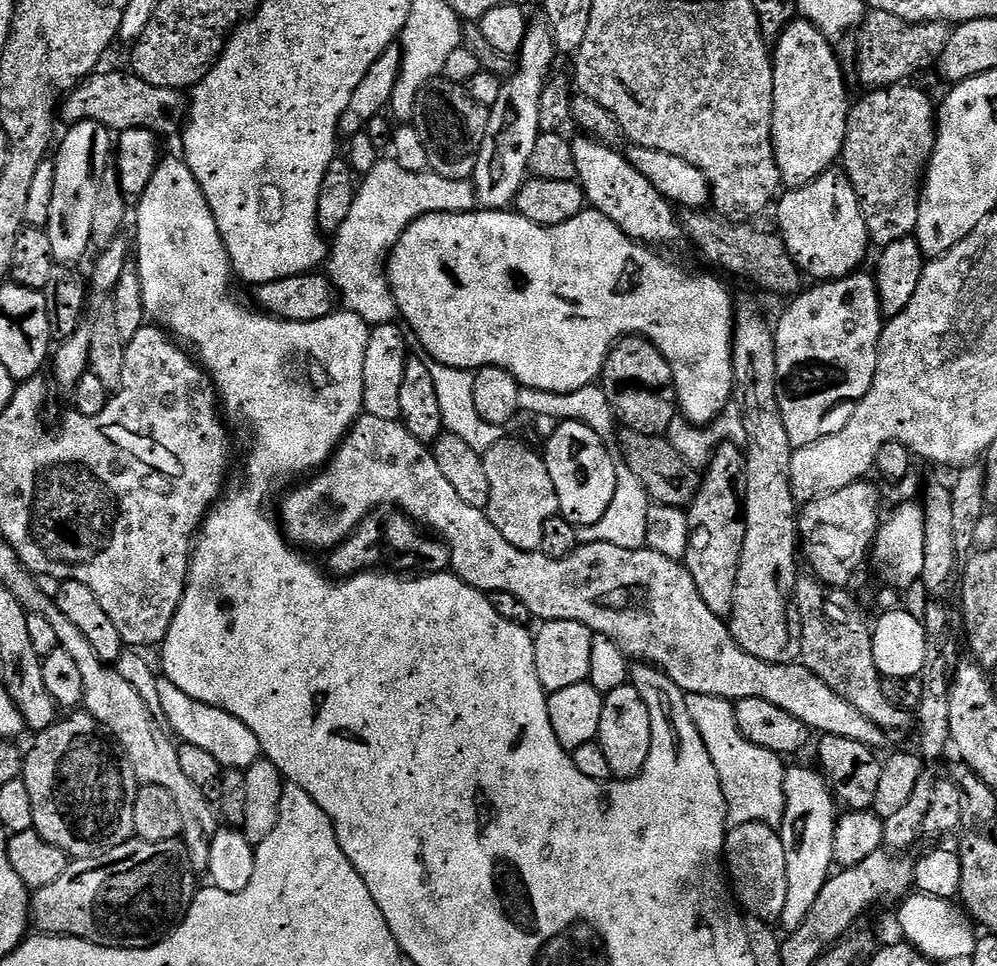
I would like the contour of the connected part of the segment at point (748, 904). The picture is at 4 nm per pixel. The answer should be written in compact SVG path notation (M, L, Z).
M746 822L729 827L724 838L722 864L726 869L731 891L739 907L747 915L758 918L770 926L779 925L782 909L786 907L786 886L788 885L786 882L786 850L782 850L782 838L779 831L773 825L758 822Z

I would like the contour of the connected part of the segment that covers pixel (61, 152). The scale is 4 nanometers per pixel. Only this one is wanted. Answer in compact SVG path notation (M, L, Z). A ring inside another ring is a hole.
M90 120L73 124L54 152L54 199L50 201L47 234L57 265L72 266L90 252L96 191L92 179L96 173L96 147L90 142Z

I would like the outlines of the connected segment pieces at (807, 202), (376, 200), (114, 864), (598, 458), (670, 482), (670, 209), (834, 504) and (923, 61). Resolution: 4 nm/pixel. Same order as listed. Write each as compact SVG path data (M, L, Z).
M829 170L823 172L814 182L810 182L801 188L785 191L779 197L775 208L777 224L775 227L778 229L778 234L784 240L786 250L794 258L794 262L805 277L813 276L813 281L816 282L841 280L843 276L851 276L863 265L860 263L863 262L868 248L870 249L868 231L866 230L864 215L860 209L858 194L844 171Z
M381 158L374 170L363 173L362 183L359 185L354 207L350 209L348 223L338 229L334 234L333 242L326 261L326 275L336 288L336 295L343 311L358 314L370 326L377 324L390 324L397 319L398 309L392 287L388 281L388 258L392 248L402 238L402 234L418 218L426 214L439 212L474 212L477 211L476 186L471 179L451 180L442 178L442 174L434 171L407 172L398 166L394 158Z
M133 838L122 846L114 846L95 856L73 859L68 868L54 880L52 885L35 889L30 896L30 920L35 927L36 924L40 927L37 929L41 933L49 936L73 936L74 938L89 940L98 946L110 946L111 948L148 948L151 944L157 944L158 941L163 940L188 912L188 907L192 904L192 900L198 891L196 879L198 879L198 873L192 866L192 858L183 839L177 838L166 842L146 842L139 838Z
M565 420L560 423L554 436L546 442L546 448L548 449L543 449L542 455L550 470L550 478L554 478L554 490L558 490L559 515L564 516L566 522L570 522L575 528L585 528L598 522L598 518L602 518L602 514L606 514L606 506L610 506L610 501L614 498L617 461L612 460L613 453L600 441L598 434L594 434L594 430L590 430L590 426L573 420Z
M621 427L618 432L618 452L624 455L621 456L622 463L626 466L630 466L630 470L634 470L638 482L642 482L642 486L648 491L649 497L657 504L687 509L692 499L696 496L696 492L700 489L702 480L698 472L687 464L687 460L683 457L681 449L677 447L673 441L664 436L638 434L638 430L630 430L629 428Z
M588 134L575 137L572 149L576 180L584 189L587 203L595 211L610 218L610 222L621 228L633 242L660 246L656 244L672 244L676 239L681 239L682 220L677 209L665 196L658 194L654 186L650 186L647 178L642 178L642 174L634 170L623 151L615 152L612 146Z
M857 482L842 490L834 490L834 494L826 494L817 500L809 500L798 512L798 540L802 545L802 556L808 559L811 575L824 584L835 588L847 589L852 575L860 568L860 563L867 561L870 549L876 538L877 529L882 523L882 516L876 511L880 508L880 496L876 488L869 482Z
M872 10L860 23L858 35L860 37L856 40L856 68L860 71L861 82L869 84L867 87L875 90L886 88L890 84L911 81L915 72L920 72L931 64L933 67L946 50L950 28L943 22L912 24L894 14Z

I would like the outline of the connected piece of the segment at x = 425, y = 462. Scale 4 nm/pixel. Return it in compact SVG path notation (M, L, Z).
M367 414L361 415L360 419L353 424L347 436L341 440L340 447L332 453L331 460L315 474L309 475L303 482L297 483L295 487L296 486L297 488L281 502L278 520L282 525L284 535L288 537L289 541L291 541L295 547L301 550L313 548L314 551L321 552L321 554L327 553L329 550L343 544L344 541L352 535L356 527L358 527L370 513L377 510L388 510L393 508L403 512L405 516L409 516L410 519L415 520L417 524L423 526L425 529L431 530L451 548L451 571L462 583L474 586L478 591L485 594L491 594L493 592L509 592L510 594L514 594L530 609L530 614L540 622L545 620L582 622L582 626L589 628L593 634L610 638L610 642L614 642L614 646L618 646L618 650L622 650L633 661L651 664L659 668L660 671L665 672L665 674L686 694L689 692L693 692L694 694L710 694L711 696L726 698L733 702L741 700L742 698L766 698L766 702L774 702L774 706L786 710L786 714L794 714L794 718L798 718L802 721L804 727L809 730L815 730L815 728L817 728L817 733L825 736L854 738L854 742L867 744L868 747L873 750L880 750L880 747L884 744L884 736L886 737L885 729L874 726L874 722L870 722L870 718L866 718L866 714L861 714L859 710L854 710L854 706L850 706L850 702L846 702L846 698L838 698L838 694L834 694L834 690L830 690L830 686L826 686L826 682L822 682L822 678L818 678L810 669L805 668L803 663L767 664L766 662L762 662L762 658L754 658L754 654L746 654L746 650L742 650L742 646L738 646L738 642L732 637L731 627L725 623L721 616L714 614L710 610L710 606L706 606L706 602L702 602L702 594L698 594L698 586L694 586L694 578L690 578L688 569L684 567L681 561L666 558L647 546L639 548L638 550L622 550L622 546L610 546L610 542L581 544L576 551L571 552L569 556L561 560L558 558L550 558L541 551L523 552L514 546L510 546L510 542L506 542L506 538L502 538L502 534L498 534L494 522L490 522L490 518L485 509L466 506L466 502L462 502L462 498L458 498L458 493L454 491L454 486L450 486L449 480L442 475L442 470L438 467L435 451L433 451L429 445L422 443L418 438L414 438L414 434L410 434L410 430L406 430L406 426L400 420L374 418Z

